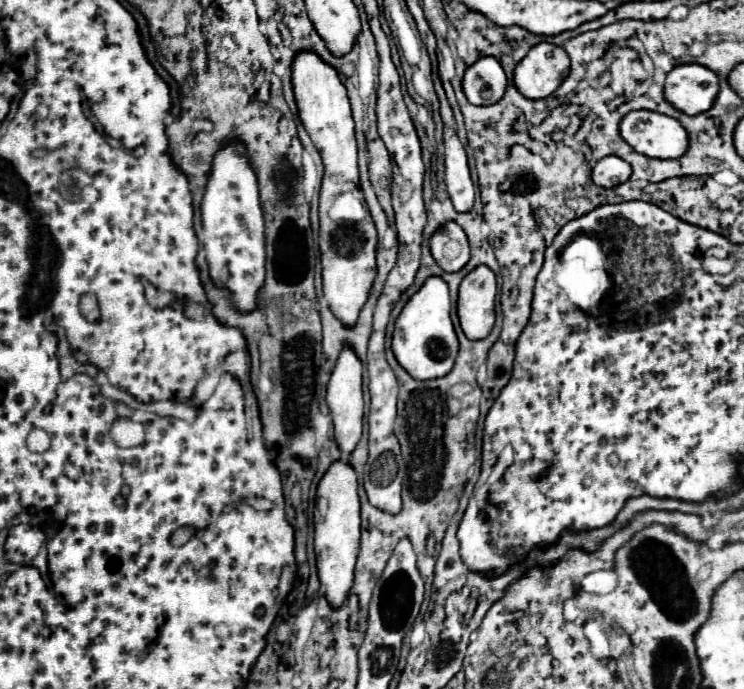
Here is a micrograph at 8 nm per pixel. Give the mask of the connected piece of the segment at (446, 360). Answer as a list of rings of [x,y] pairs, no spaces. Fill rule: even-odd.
[[[430,277],[402,309],[394,325],[392,351],[398,363],[418,381],[444,377],[452,371],[458,355],[458,337],[450,319],[448,285],[440,277]]]

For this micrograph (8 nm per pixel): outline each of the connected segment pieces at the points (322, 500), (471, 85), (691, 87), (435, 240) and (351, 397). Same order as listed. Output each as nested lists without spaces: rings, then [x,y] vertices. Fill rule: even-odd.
[[[336,461],[322,477],[316,493],[314,551],[318,561],[318,577],[324,585],[324,595],[334,609],[346,601],[352,589],[354,565],[360,551],[360,501],[356,489],[358,481],[354,469],[344,461]]]
[[[482,57],[466,69],[462,87],[470,103],[474,105],[494,105],[502,99],[508,79],[498,59]]]
[[[698,63],[678,65],[666,77],[664,95],[680,111],[688,115],[704,113],[718,95],[718,75]]]
[[[452,221],[446,223],[444,227],[440,227],[432,235],[430,249],[432,249],[432,255],[434,255],[436,263],[446,273],[460,271],[470,259],[470,247],[468,247],[466,233]]]
[[[342,349],[336,367],[332,371],[330,383],[328,383],[328,395],[326,403],[334,421],[334,439],[338,449],[344,455],[350,455],[356,447],[356,443],[362,437],[362,415],[364,415],[364,399],[362,399],[362,363],[354,355],[352,349]]]

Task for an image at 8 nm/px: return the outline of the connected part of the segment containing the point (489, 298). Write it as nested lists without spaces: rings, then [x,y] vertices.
[[[480,265],[470,271],[458,291],[458,317],[464,335],[470,341],[486,339],[494,327],[494,301],[496,301],[496,277]]]

